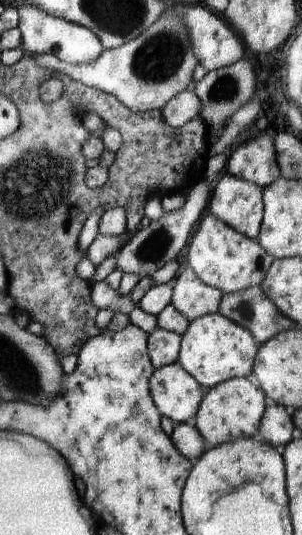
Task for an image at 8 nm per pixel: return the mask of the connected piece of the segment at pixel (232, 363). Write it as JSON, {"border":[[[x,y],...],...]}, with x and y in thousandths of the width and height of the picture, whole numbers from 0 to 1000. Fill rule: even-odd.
{"border":[[[719,583],[626,602],[603,626],[589,679],[679,729],[772,707],[831,705],[858,643],[811,613]]]}

